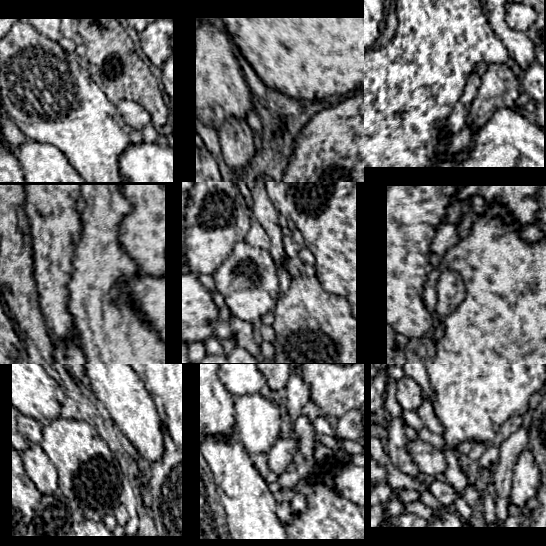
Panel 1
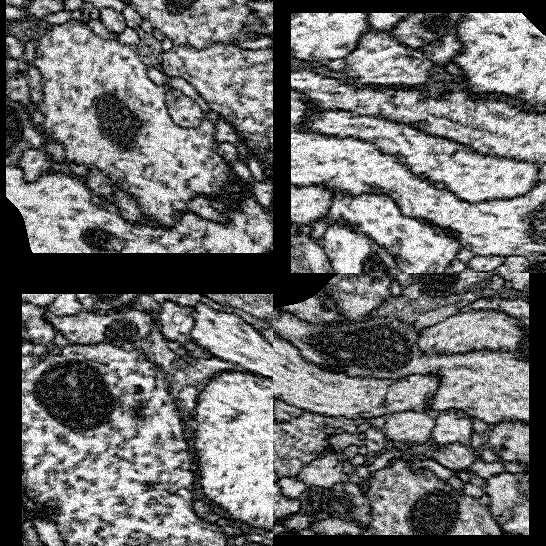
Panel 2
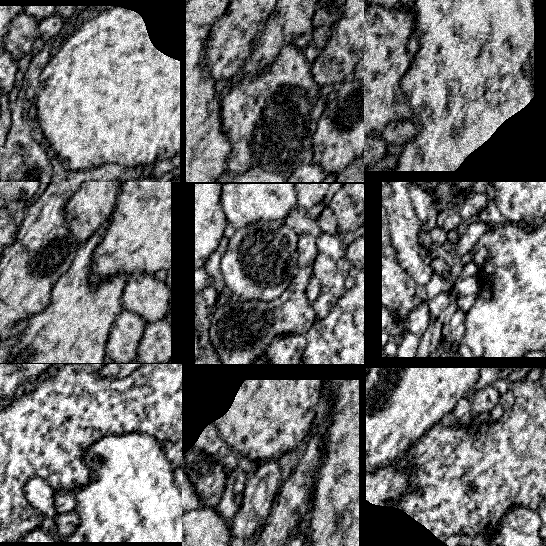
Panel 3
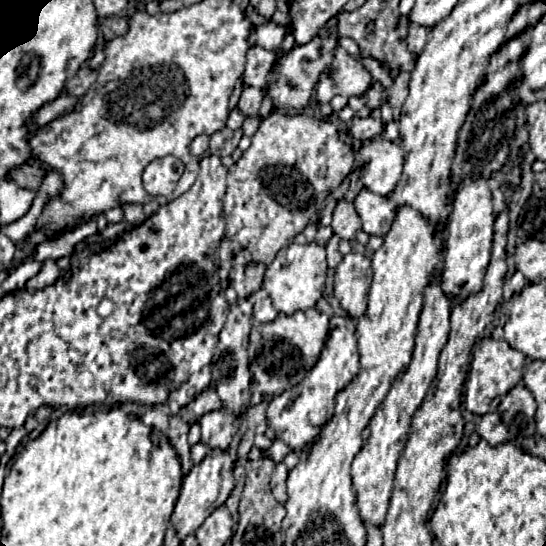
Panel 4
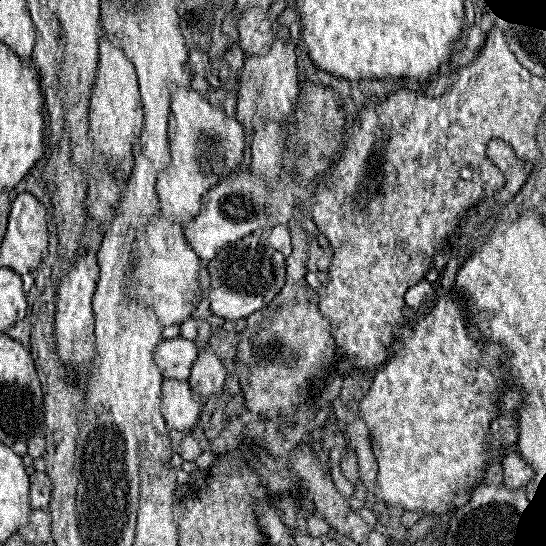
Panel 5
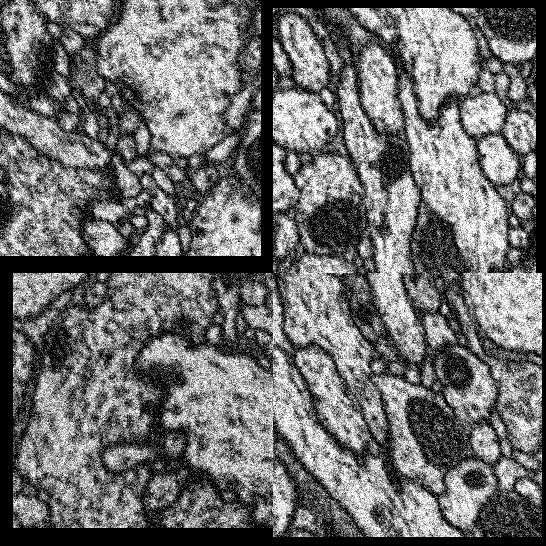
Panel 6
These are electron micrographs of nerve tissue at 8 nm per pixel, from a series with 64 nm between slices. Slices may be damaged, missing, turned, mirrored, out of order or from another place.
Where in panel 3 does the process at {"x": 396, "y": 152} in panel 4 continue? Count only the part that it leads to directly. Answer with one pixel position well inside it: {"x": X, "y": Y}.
{"x": 126, "y": 332}

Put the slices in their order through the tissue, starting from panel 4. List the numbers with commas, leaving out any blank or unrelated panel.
4, 2, 1, 5, 6, 3

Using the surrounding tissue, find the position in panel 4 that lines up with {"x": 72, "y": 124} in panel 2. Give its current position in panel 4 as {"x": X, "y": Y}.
{"x": 146, "y": 42}

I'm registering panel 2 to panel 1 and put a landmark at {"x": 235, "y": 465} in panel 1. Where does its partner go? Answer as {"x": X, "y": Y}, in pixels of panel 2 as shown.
{"x": 389, "y": 401}

